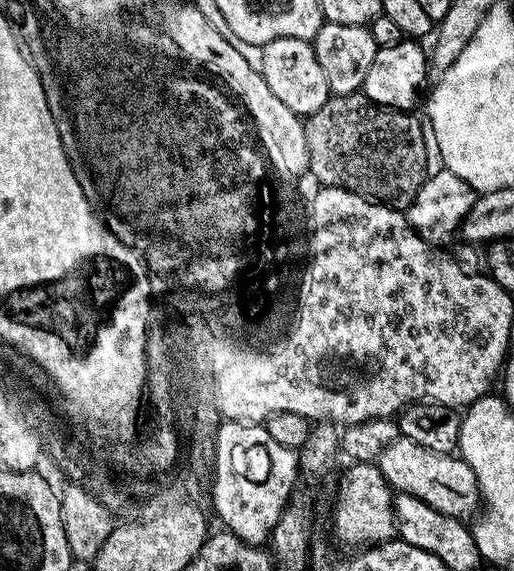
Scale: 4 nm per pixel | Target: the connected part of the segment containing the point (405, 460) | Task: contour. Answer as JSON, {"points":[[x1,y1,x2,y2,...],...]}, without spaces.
{"points":[[398,435,397,440,387,446,387,450,377,455,375,463,394,493,419,498,427,502,427,506,439,510,439,514,447,514,465,522,468,516,476,517,482,507,475,470,471,470,471,466,467,466,460,455,427,450,427,446,419,446,419,442,411,442,411,438]]}

